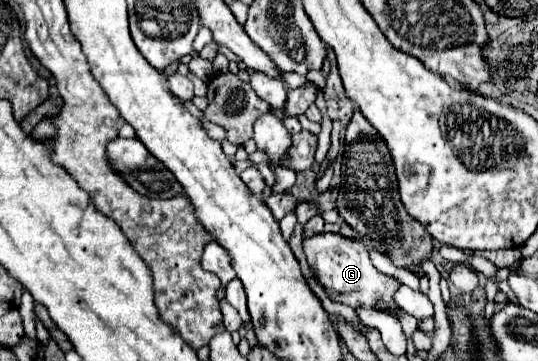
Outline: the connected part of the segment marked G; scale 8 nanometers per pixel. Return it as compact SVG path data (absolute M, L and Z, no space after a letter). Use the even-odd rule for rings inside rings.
M318 233L314 237L304 239L304 253L316 281L324 287L324 291L332 301L344 303L354 309L376 307L376 303L382 301L386 305L386 313L398 317L400 307L394 301L394 293L402 283L396 277L380 273L372 265L366 243L362 239L350 239L338 233Z

